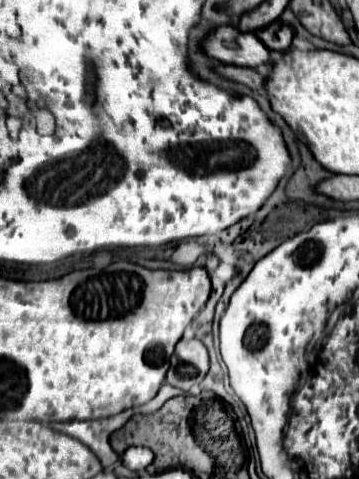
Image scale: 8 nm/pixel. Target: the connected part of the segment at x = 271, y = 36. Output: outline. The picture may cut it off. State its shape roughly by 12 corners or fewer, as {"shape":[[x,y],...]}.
{"shape":[[278,20],[254,34],[274,52],[290,50],[292,26]]}

